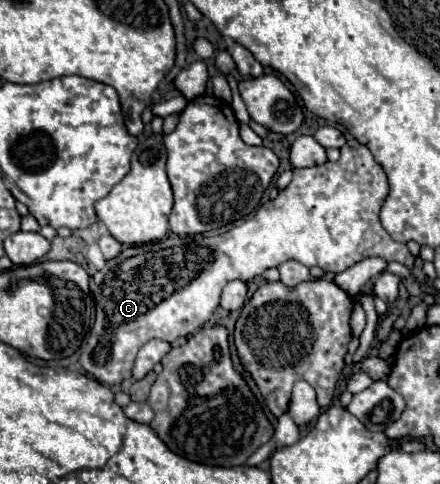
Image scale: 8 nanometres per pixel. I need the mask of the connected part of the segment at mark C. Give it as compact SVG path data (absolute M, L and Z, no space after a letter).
M349 135L347 143L341 147L341 159L317 167L293 169L291 185L277 195L275 201L267 201L251 219L231 231L205 237L205 235L169 235L165 241L145 243L123 249L117 257L109 259L107 265L93 275L95 287L95 323L89 333L87 343L81 347L79 363L81 367L103 385L115 385L131 379L131 369L137 351L151 339L175 341L177 337L187 337L195 333L217 309L223 287L233 281L249 281L259 277L265 269L277 267L283 261L295 259L307 267L321 267L325 273L341 273L367 257L383 257L387 261L399 261L413 269L415 257L409 253L407 245L401 245L389 237L379 221L379 211L389 195L387 175L381 165L373 159L371 151Z

